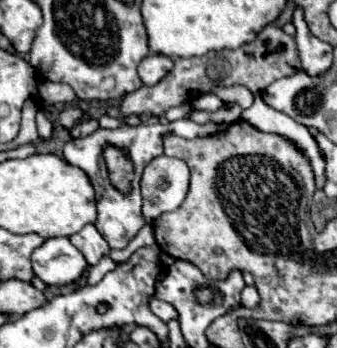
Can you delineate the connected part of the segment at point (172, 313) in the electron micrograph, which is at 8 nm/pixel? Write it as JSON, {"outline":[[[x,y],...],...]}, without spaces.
{"outline":[[[151,299],[151,311],[161,319],[161,321],[171,321],[171,319],[177,319],[177,311],[175,311],[175,307],[173,305],[169,305],[169,303],[165,303],[165,301],[159,301],[159,299]]]}

